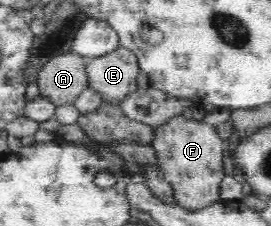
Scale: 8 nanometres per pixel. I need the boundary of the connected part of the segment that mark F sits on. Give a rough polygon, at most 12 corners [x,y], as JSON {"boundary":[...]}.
{"boundary":[[173,114],[152,147],[179,206],[220,201],[217,127]]}

